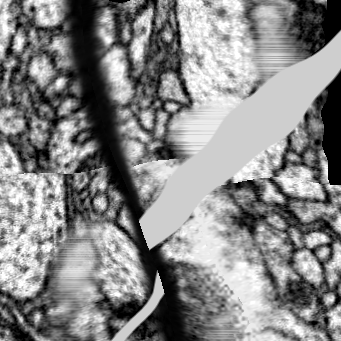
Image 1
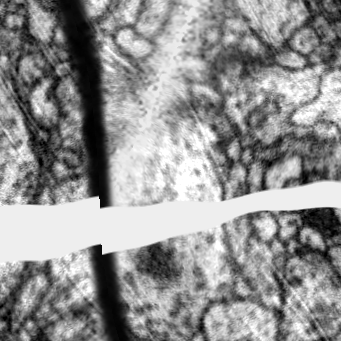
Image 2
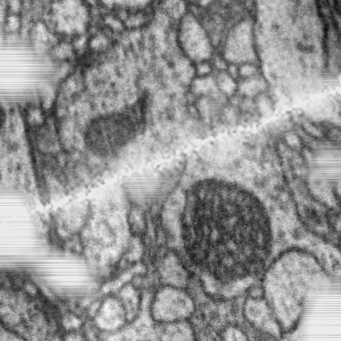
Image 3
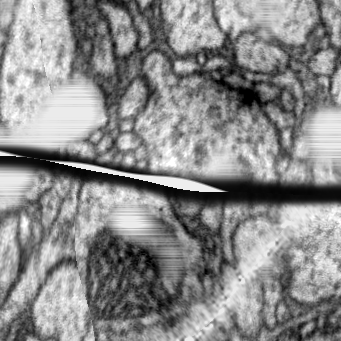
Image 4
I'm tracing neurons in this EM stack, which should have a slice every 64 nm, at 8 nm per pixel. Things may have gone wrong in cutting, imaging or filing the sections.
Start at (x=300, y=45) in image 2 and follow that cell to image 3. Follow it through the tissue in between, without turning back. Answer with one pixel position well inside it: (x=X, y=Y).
(x=333, y=36)

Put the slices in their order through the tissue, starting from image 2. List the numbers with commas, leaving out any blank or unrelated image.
2, 1, 3, 4

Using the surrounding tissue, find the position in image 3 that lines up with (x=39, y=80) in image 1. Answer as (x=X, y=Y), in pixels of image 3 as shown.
(x=39, y=44)

